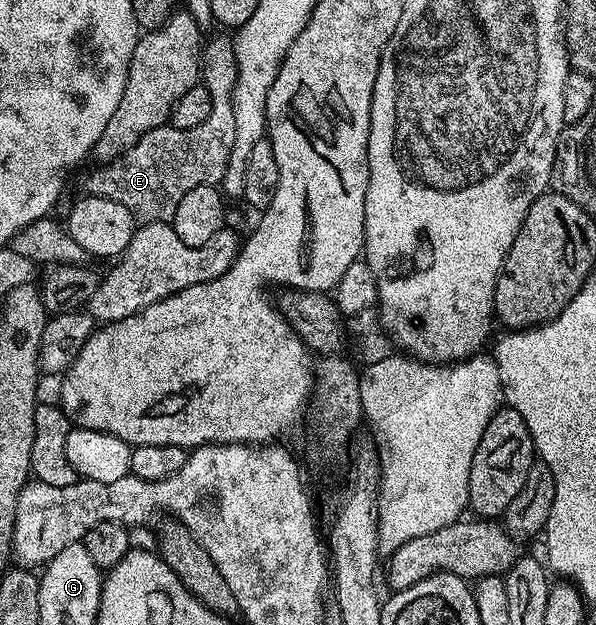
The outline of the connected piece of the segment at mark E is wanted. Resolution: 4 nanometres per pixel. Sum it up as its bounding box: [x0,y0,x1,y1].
[84,36,236,224]

